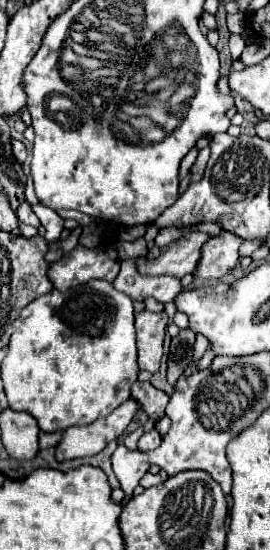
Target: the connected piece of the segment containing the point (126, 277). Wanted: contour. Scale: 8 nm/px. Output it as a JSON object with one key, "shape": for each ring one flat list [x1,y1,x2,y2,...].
{"shape":[[134,259,122,261,122,269,114,281,118,291,128,293,134,301,146,301,148,297,154,297,160,303,172,301,182,285,180,279,176,277,144,277,136,271,136,265,132,263]]}

